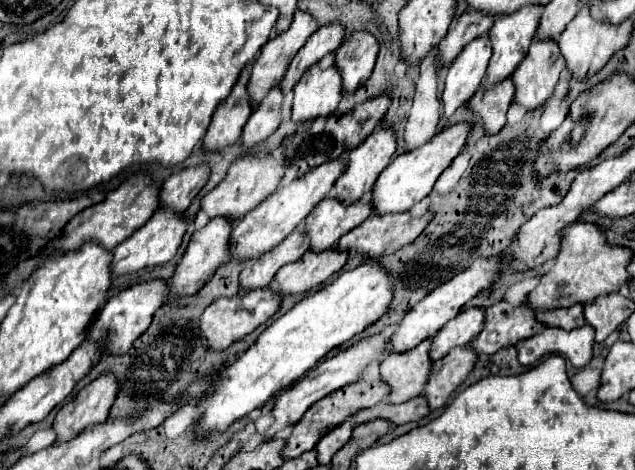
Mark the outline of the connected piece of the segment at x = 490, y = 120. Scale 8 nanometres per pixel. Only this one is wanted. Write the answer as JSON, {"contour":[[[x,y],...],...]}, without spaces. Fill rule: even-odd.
{"contour":[[[509,76],[503,82],[479,88],[475,96],[469,100],[469,108],[483,118],[489,134],[499,132],[507,124],[505,114],[513,102],[513,94],[515,94],[515,86]]]}

